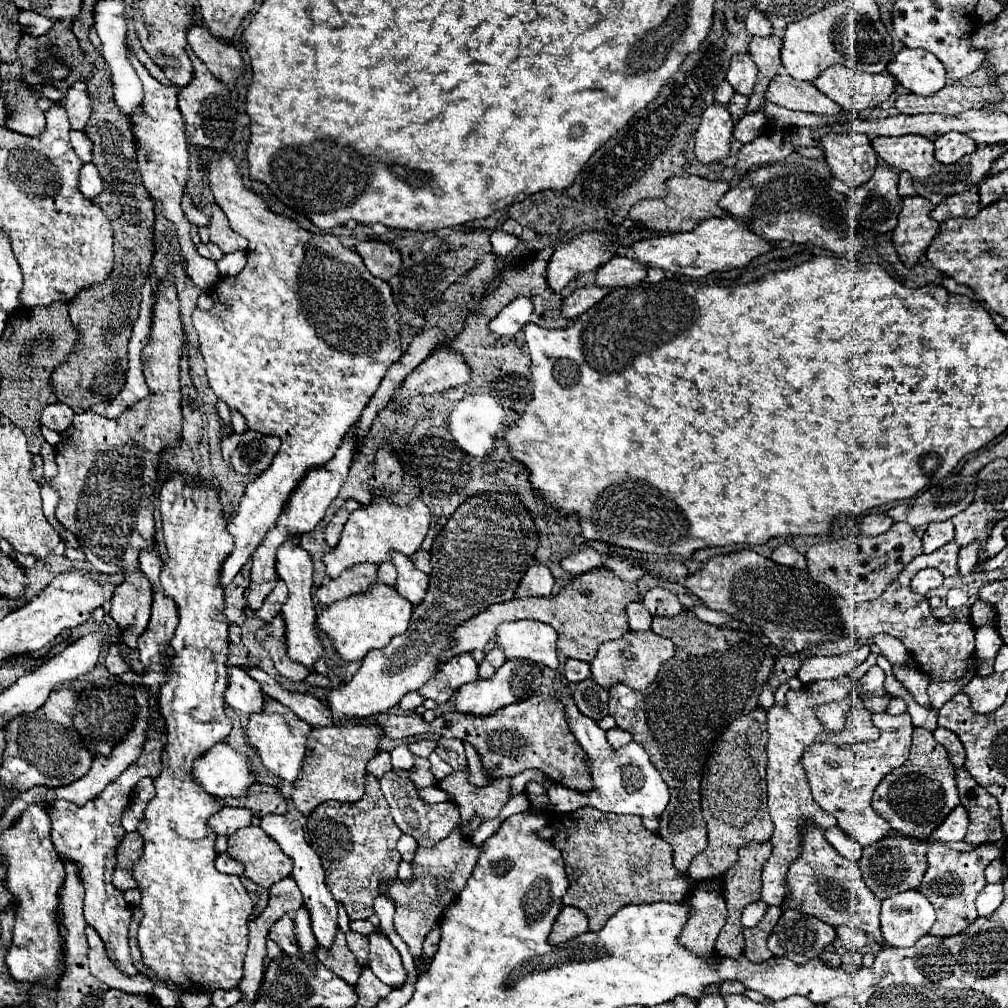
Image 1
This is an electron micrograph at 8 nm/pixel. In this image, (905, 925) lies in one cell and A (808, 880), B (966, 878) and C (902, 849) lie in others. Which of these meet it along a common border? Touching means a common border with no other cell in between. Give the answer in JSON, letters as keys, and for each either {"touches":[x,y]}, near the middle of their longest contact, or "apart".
{"A":{"touches":[880,925]},"B":{"touches":[931,906]},"C":{"touches":[899,892]}}

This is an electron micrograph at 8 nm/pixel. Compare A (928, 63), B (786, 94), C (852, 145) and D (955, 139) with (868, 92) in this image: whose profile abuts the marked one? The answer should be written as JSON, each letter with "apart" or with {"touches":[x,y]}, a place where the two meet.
{"A":{"touches":[893,75]},"B":{"touches":[828,96]},"C":"apart","D":"apart"}

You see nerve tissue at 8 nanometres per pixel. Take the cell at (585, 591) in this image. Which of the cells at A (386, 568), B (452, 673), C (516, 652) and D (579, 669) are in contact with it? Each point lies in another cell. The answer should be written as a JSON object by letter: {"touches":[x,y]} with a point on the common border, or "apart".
{"A":"apart","B":{"touches":[457,654]},"C":{"touches":[533,620]},"D":{"touches":[577,659]}}

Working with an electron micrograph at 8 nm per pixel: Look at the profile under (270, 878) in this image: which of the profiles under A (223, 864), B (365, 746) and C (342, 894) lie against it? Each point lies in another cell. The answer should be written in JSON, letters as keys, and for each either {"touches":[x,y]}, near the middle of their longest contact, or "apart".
{"A":{"touches":[236,861]},"B":"apart","C":"apart"}

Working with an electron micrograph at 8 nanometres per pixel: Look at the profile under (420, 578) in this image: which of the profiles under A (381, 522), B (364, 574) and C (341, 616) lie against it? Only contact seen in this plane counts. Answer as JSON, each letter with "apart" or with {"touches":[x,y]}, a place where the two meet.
{"A":{"touches":[399,552]},"B":"apart","C":{"touches":[403,596]}}

